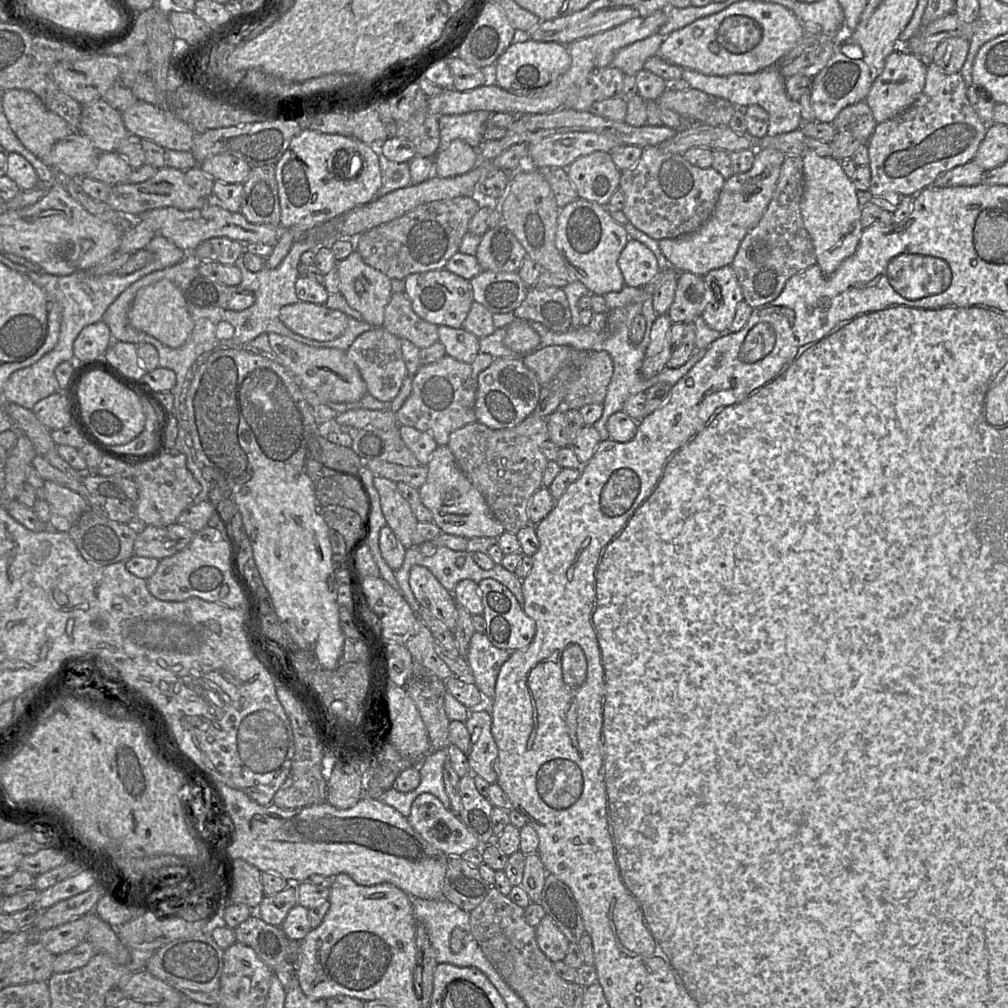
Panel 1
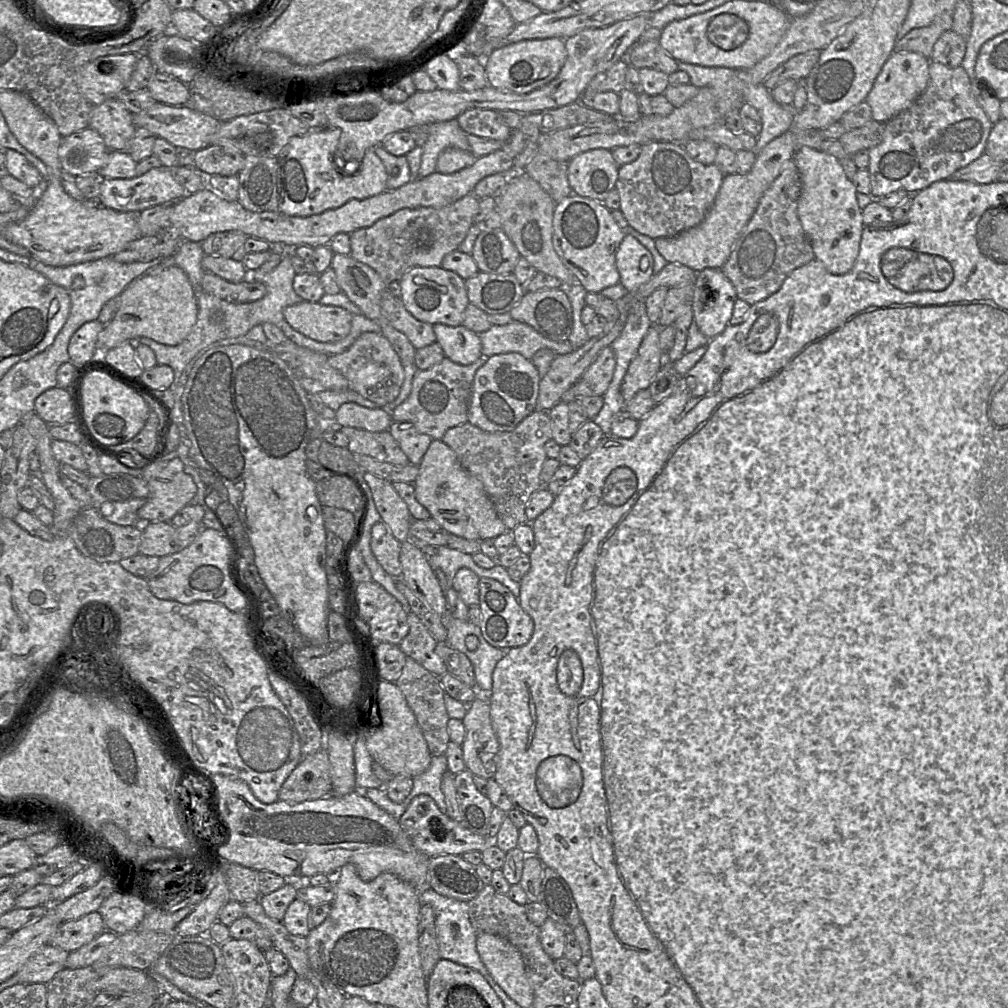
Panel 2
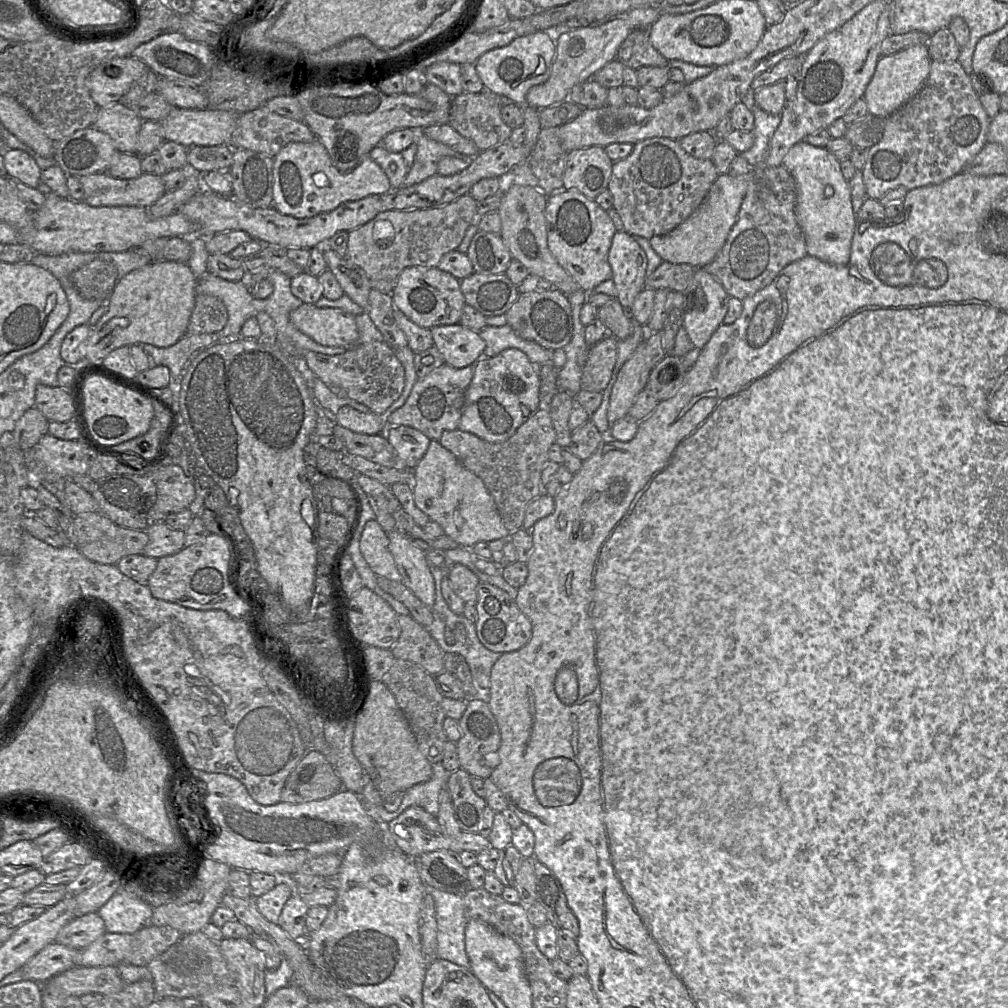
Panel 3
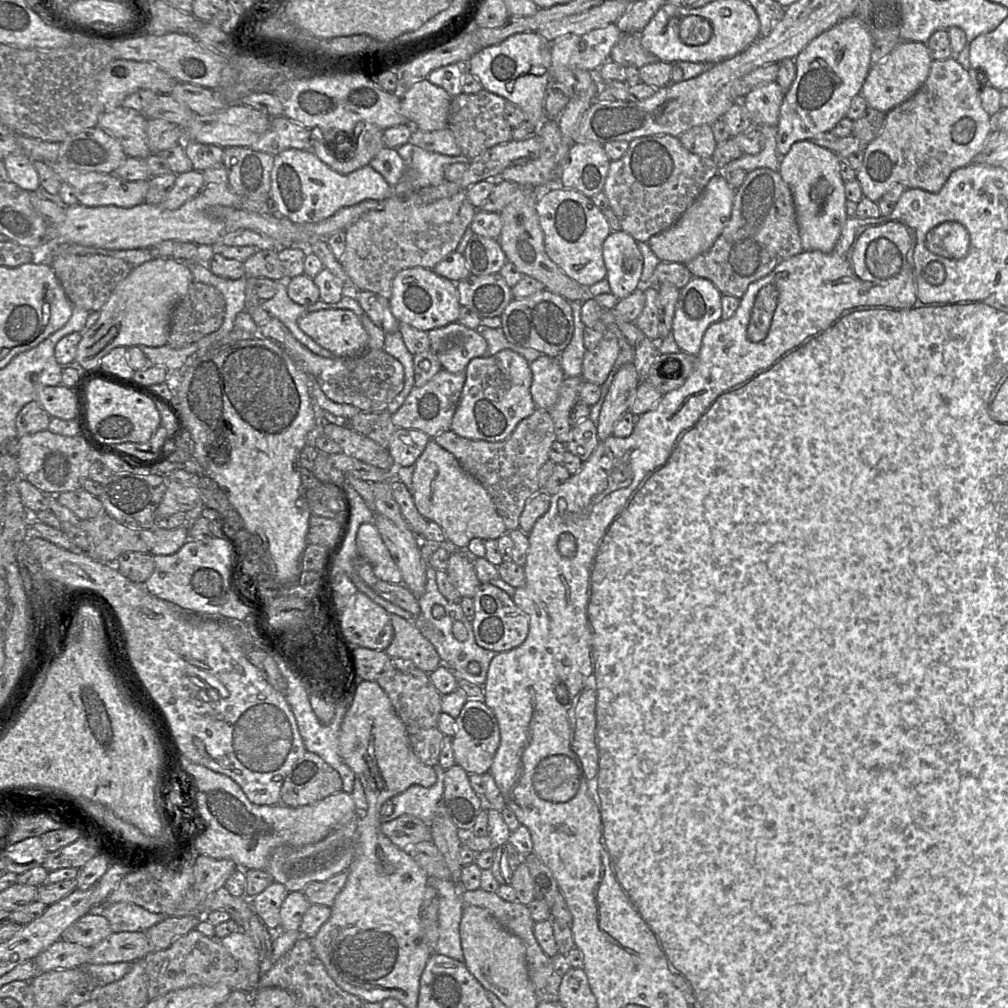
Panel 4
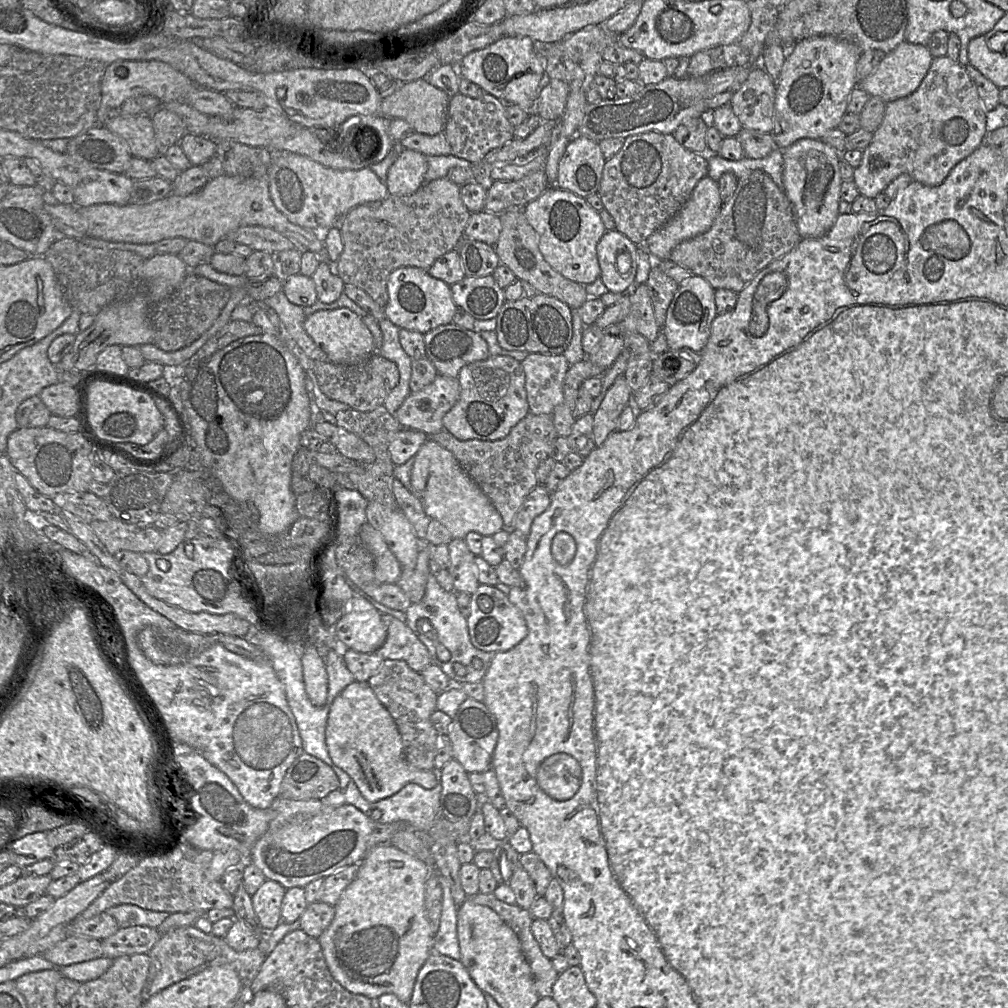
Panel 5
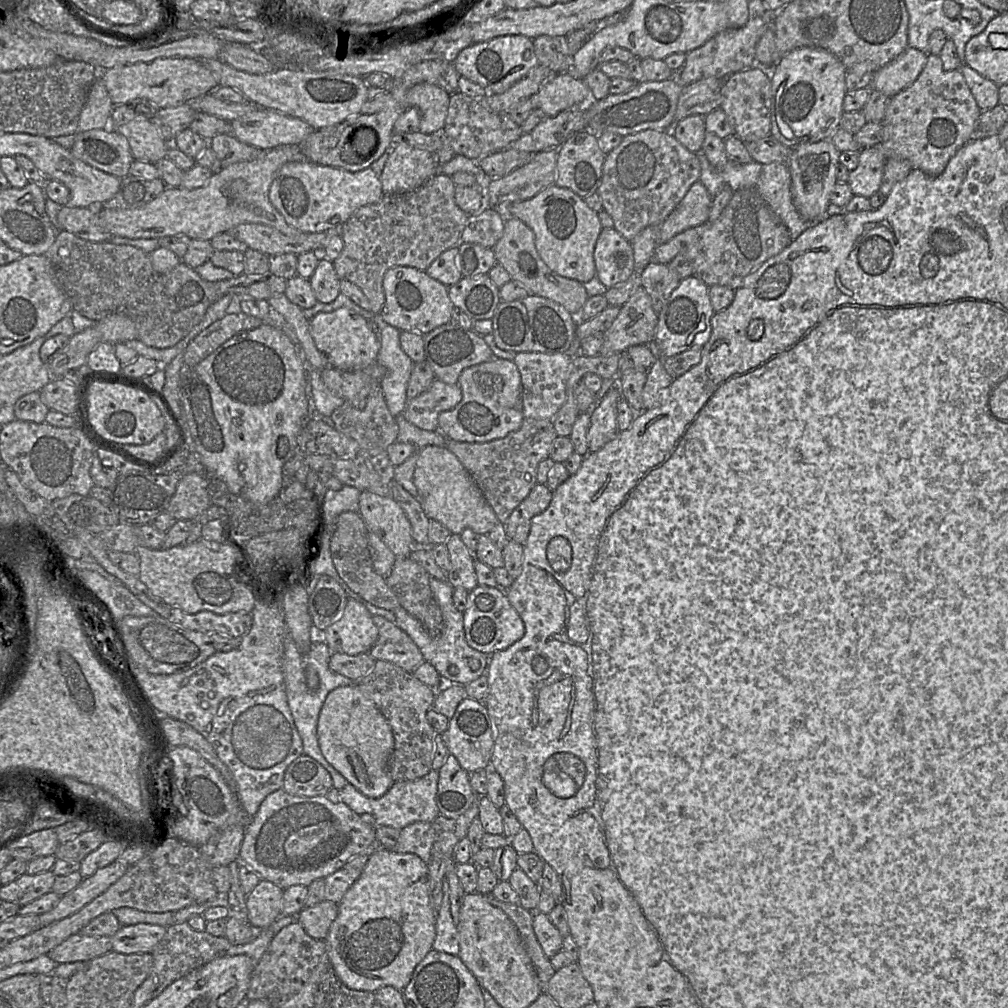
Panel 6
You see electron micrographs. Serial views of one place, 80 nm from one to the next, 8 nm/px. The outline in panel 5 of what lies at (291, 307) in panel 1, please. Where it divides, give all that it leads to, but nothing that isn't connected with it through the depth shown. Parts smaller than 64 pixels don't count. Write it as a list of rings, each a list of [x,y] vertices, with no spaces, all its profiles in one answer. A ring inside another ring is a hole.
[[[348,308],[320,310],[304,320],[304,330],[310,338],[327,354],[328,361],[337,364],[364,362],[375,354],[374,340],[361,317]]]

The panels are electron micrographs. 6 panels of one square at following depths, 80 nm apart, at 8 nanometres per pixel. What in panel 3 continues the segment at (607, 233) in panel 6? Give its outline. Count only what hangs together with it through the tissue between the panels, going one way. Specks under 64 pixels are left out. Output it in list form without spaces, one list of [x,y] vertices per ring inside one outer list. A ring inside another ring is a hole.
[[[617,231],[612,239],[608,253],[608,262],[612,269],[612,280],[617,289],[616,299],[625,310],[630,311],[635,298],[644,289],[647,269],[647,256],[645,251],[625,231]]]

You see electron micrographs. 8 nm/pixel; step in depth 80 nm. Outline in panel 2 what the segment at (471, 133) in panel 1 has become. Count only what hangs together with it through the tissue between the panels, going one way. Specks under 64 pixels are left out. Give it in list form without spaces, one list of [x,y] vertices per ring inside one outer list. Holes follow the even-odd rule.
[[[457,119],[428,125],[428,138],[423,145],[421,164],[416,178],[424,178],[436,172],[438,157],[446,148],[470,151],[468,133],[460,127]]]

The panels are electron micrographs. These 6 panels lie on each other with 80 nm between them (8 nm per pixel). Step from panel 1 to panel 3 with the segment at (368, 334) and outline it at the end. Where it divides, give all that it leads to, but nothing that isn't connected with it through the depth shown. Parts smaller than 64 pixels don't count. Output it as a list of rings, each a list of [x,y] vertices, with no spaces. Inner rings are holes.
[[[277,333],[275,347],[283,354],[302,357],[314,376],[336,396],[364,404],[375,414],[382,415],[400,397],[404,389],[404,367],[385,341],[362,344],[349,348],[343,354],[330,356],[304,350],[283,333]]]

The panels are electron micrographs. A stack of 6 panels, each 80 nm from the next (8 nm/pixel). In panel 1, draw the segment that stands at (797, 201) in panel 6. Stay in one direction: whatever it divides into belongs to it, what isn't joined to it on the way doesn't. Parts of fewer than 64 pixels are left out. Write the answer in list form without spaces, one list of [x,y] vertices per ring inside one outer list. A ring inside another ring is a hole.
[[[812,150],[803,154],[804,192],[801,215],[816,255],[816,264],[825,275],[831,275],[857,249],[863,226],[857,189],[846,175],[839,160],[821,157]]]

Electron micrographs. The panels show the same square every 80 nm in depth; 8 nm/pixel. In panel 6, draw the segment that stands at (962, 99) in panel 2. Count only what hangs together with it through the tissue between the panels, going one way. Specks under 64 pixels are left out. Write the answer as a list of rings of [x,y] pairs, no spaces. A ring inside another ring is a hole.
[[[928,54],[926,65],[917,79],[890,98],[885,117],[881,122],[882,141],[859,152],[858,166],[850,171],[847,181],[851,191],[854,195],[861,195],[868,199],[879,191],[885,164],[889,158],[908,160],[913,169],[919,169],[932,177],[939,176],[957,151],[973,138],[981,112],[961,70],[946,71],[939,55]]]

